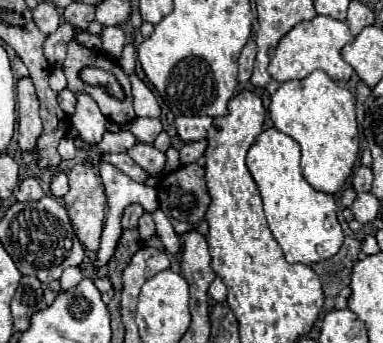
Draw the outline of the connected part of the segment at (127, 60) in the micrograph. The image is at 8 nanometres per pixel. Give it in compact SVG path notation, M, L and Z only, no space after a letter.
M125 45L123 57L121 57L119 63L121 63L125 73L133 73L135 71L135 47L133 45Z

